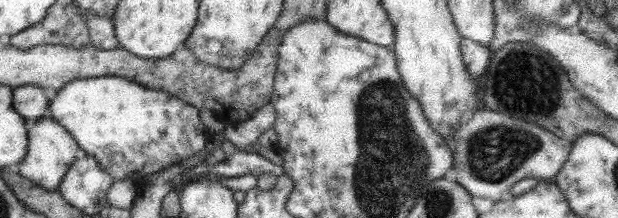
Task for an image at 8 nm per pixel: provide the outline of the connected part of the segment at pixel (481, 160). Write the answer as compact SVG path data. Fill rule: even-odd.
M481 106L475 112L461 116L453 136L453 167L456 170L451 178L472 197L491 198L494 202L511 197L509 188L519 180L535 178L545 181L555 176L565 165L571 149L569 142L537 124L527 124L500 112L483 110Z

